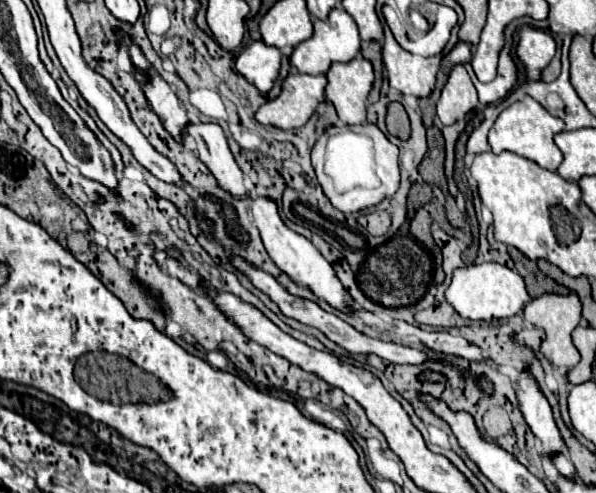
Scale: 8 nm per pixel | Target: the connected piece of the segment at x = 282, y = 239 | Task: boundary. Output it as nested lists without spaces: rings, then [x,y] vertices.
[[[255,198],[255,200],[253,200],[253,206],[251,206],[251,214],[253,214],[253,218],[255,218],[255,224],[257,224],[259,232],[261,232],[261,240],[263,240],[263,244],[265,244],[265,248],[267,248],[271,260],[277,264],[279,270],[283,270],[285,274],[289,274],[297,284],[307,286],[309,290],[313,290],[319,298],[323,298],[323,300],[329,302],[331,306],[343,308],[343,310],[347,310],[349,314],[353,314],[353,312],[351,312],[351,306],[355,306],[355,304],[353,304],[353,300],[347,296],[347,292],[345,292],[345,288],[341,286],[339,278],[335,276],[335,270],[331,268],[331,264],[315,250],[315,246],[313,246],[307,238],[303,238],[301,234],[295,234],[293,230],[289,230],[289,228],[283,224],[283,220],[279,218],[279,212],[277,212],[277,204],[275,204],[273,200]]]

